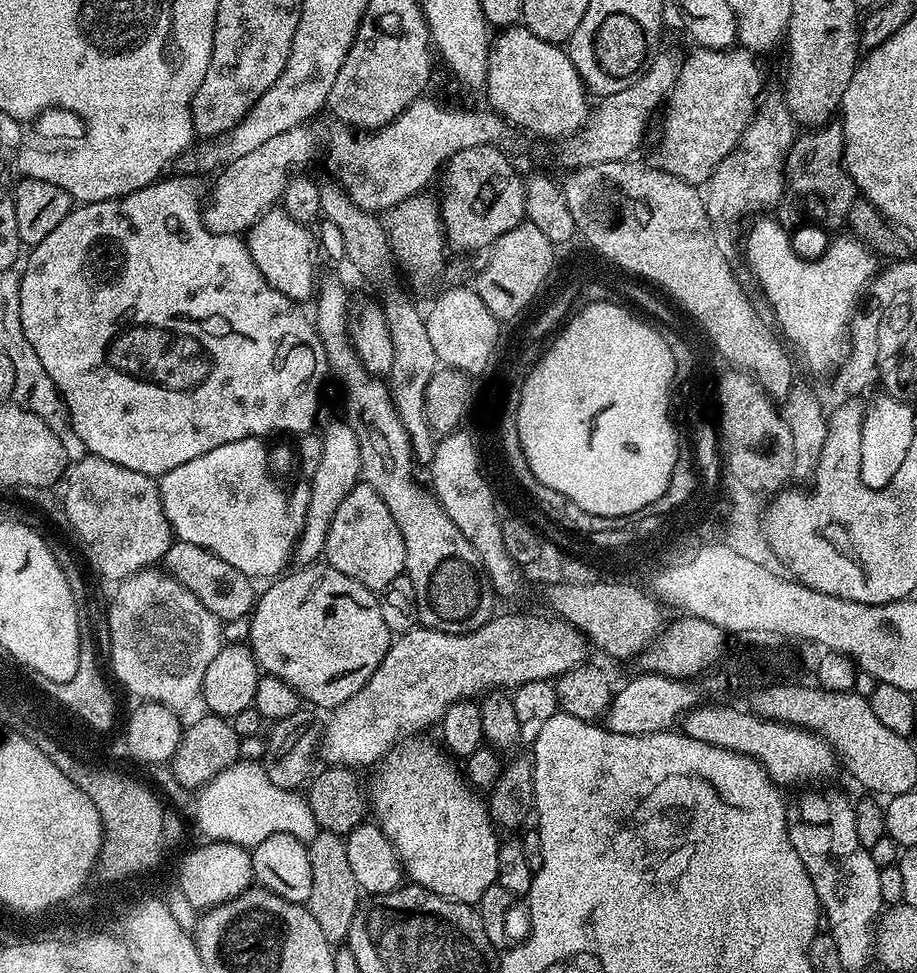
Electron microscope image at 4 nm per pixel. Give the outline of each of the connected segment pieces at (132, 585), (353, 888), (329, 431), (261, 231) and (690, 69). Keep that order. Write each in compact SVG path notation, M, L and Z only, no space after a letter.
M153 566L143 568L142 571L134 573L133 576L127 576L125 580L119 581L115 585L116 593L112 596L112 605L108 608L108 648L112 651L112 672L115 683L140 702L149 704L161 704L173 710L181 710L187 704L197 703L198 697L201 695L204 687L204 679L206 678L206 669L210 666L210 662L214 662L214 654L218 654L222 647L222 621L215 616L210 610L206 610L206 606L202 606L202 602L198 602L198 598L194 598L194 594L190 594L190 590L186 590L186 586L182 586L182 582L178 582L167 571L161 570L159 567Z
M317 831L315 838L308 842L308 857L312 884L307 907L310 908L327 940L333 944L343 943L348 937L350 922L353 921L360 901L360 891L350 862L347 861L343 837L337 832Z
M337 418L322 428L324 445L322 446L322 459L318 470L310 477L308 493L310 502L306 508L306 522L304 530L296 542L295 559L301 565L307 566L317 563L323 557L326 546L326 534L330 534L330 522L334 522L334 514L338 506L342 506L346 494L354 490L356 484L361 483L362 477L362 450L354 430L350 430L347 420Z
M277 206L258 218L258 222L254 222L254 226L248 229L246 243L250 258L254 258L254 266L262 270L262 278L266 278L274 290L297 302L313 299L318 287L318 240L311 227L294 222L294 218L284 212L283 207Z
M699 46L693 49L685 55L682 74L678 74L678 82L666 101L659 163L674 178L704 186L716 167L738 146L765 88L756 61L759 59L747 48L733 46L722 52Z

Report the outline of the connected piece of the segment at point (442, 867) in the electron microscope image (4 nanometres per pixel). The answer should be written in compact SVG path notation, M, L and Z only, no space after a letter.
M408 738L396 745L383 760L380 761L375 769L376 777L366 784L366 800L370 805L370 812L374 815L375 823L380 825L381 830L386 834L386 838L390 838L390 842L394 846L394 850L398 854L401 865L406 873L407 879L413 884L417 884L419 888L430 890L434 894L438 894L447 900L453 900L456 904L479 905L482 894L486 894L486 890L490 890L490 886L496 883L496 875L498 874L498 850L500 849L502 840L498 835L498 829L492 823L492 816L488 812L487 803L483 799L479 800L477 793L470 787L467 779L462 775L461 769L451 764L453 761L439 747L435 748L430 741L424 740L428 738Z

